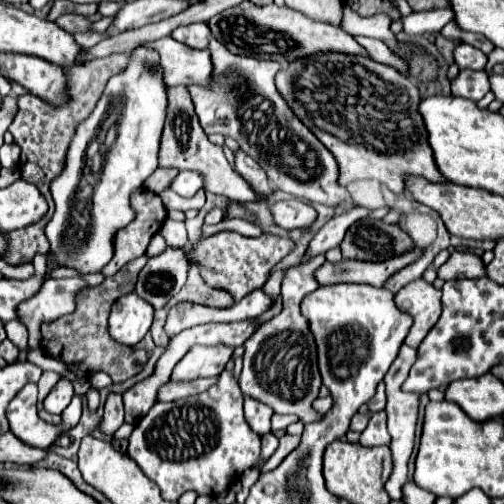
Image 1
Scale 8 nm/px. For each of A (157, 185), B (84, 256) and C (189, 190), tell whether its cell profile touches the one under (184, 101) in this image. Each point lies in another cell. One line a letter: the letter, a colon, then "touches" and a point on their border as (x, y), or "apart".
A: touches (170, 167)
B: touches (163, 126)
C: touches (199, 173)

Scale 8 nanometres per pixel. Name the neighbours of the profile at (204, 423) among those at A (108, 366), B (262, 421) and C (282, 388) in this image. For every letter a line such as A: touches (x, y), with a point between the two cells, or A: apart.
A: apart
B: touches (246, 419)
C: touches (240, 388)

